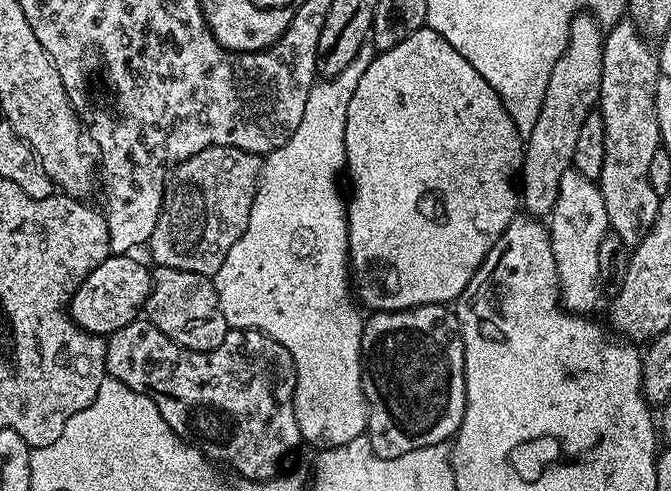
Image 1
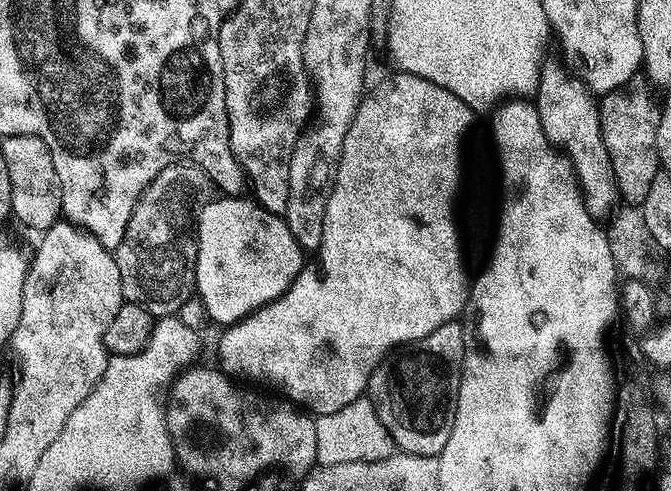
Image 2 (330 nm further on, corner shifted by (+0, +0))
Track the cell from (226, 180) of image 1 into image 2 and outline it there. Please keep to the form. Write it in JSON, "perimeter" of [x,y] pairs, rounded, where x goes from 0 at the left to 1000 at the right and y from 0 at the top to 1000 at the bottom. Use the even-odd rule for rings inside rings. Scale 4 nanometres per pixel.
{"perimeter":[[[264,330],[247,338],[230,363],[230,371],[224,371],[224,379],[218,379],[218,387],[206,403],[206,411],[200,420],[200,436],[194,436],[194,452],[188,460],[188,468],[182,477],[182,493],[171,499],[170,519],[173,523],[173,540],[176,542],[176,558],[182,566],[182,599],[186,613],[192,619],[212,619],[219,635],[225,635],[228,646],[237,648],[241,644],[255,644],[267,637],[268,625],[288,609],[292,589],[292,527],[295,525],[294,497],[294,434],[306,413],[314,407],[319,399],[319,377],[314,363],[303,350],[292,334],[285,330]]]}

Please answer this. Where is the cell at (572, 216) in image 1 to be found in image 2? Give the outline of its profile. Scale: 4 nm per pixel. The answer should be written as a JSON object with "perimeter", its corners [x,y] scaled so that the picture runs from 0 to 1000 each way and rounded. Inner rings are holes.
{"perimeter":[[[812,126],[805,132],[805,165],[796,189],[796,210],[802,224],[802,248],[808,248],[808,265],[814,281],[852,334],[858,367],[864,375],[864,393],[870,405],[873,428],[890,452],[905,450],[921,415],[915,338],[909,338],[909,314],[903,314],[903,293],[897,289],[894,265],[894,224],[884,189],[858,155],[842,143],[836,130]]]}

